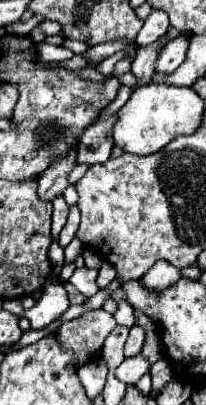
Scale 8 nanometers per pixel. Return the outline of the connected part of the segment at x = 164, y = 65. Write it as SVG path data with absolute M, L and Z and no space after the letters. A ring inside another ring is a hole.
M182 34L180 38L176 38L168 46L164 46L164 50L160 52L160 56L158 56L156 64L154 64L154 72L156 74L172 74L184 62L188 42L190 42L190 36Z

